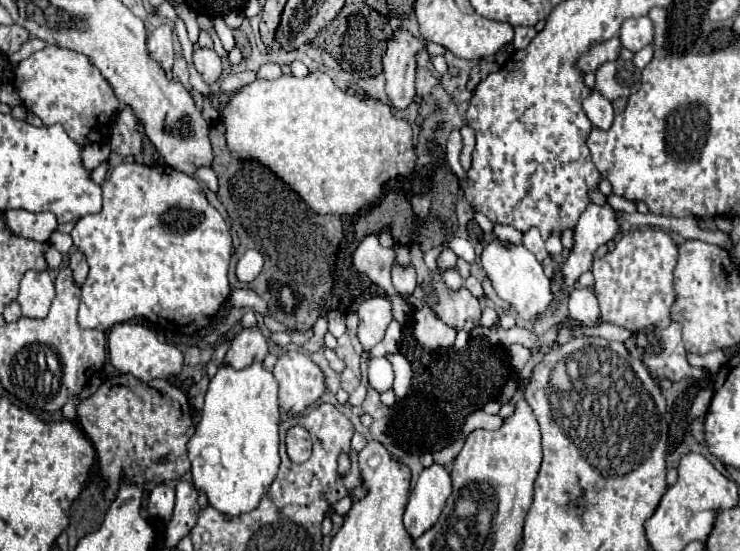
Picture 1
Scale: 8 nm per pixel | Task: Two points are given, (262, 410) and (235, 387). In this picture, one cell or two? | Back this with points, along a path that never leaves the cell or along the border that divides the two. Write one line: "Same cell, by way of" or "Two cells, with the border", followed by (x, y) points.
Same cell, by way of (249, 406)

